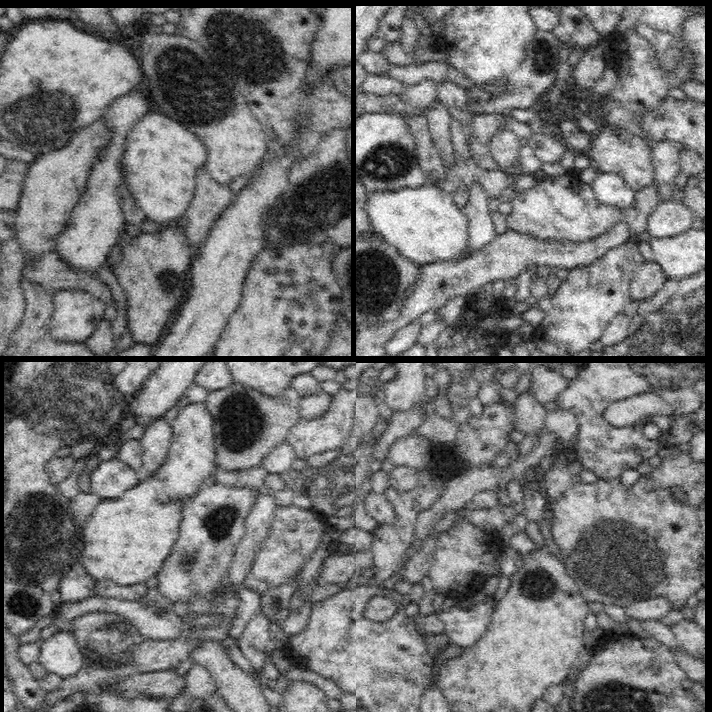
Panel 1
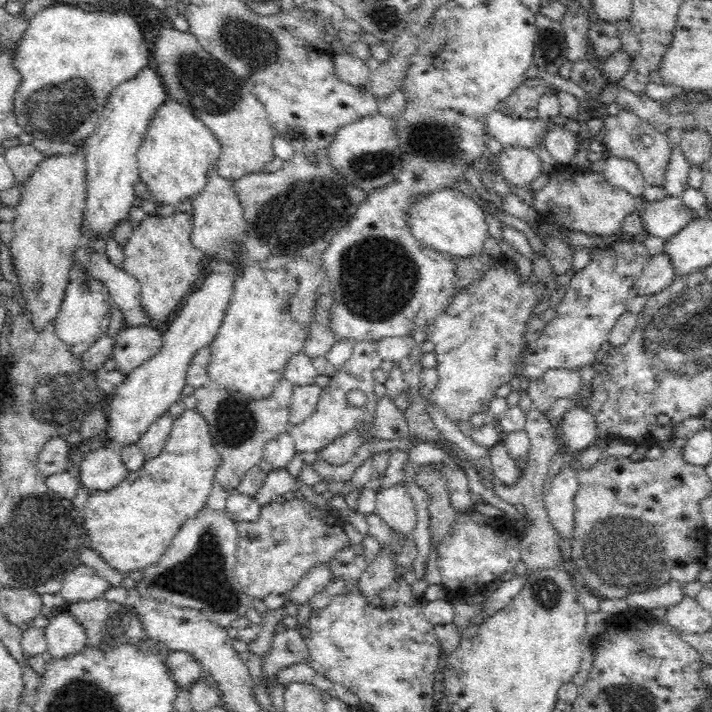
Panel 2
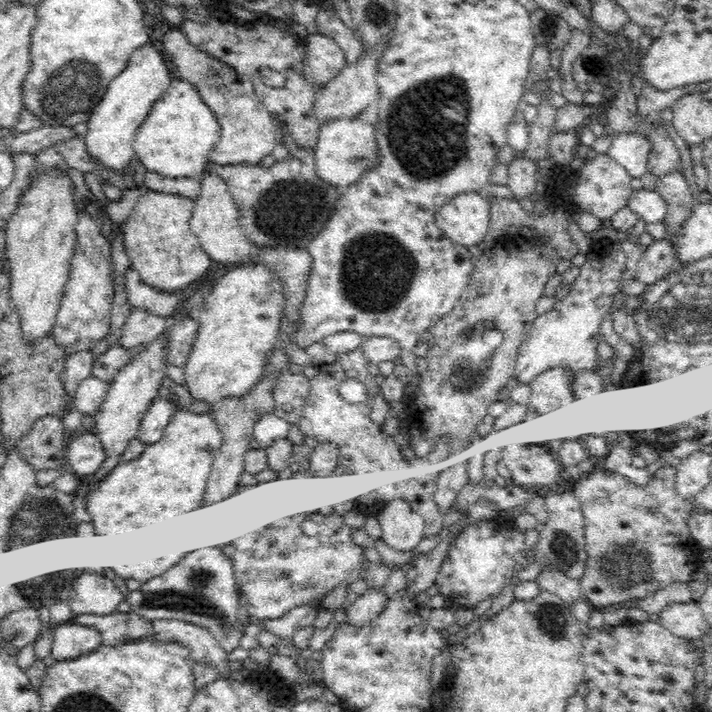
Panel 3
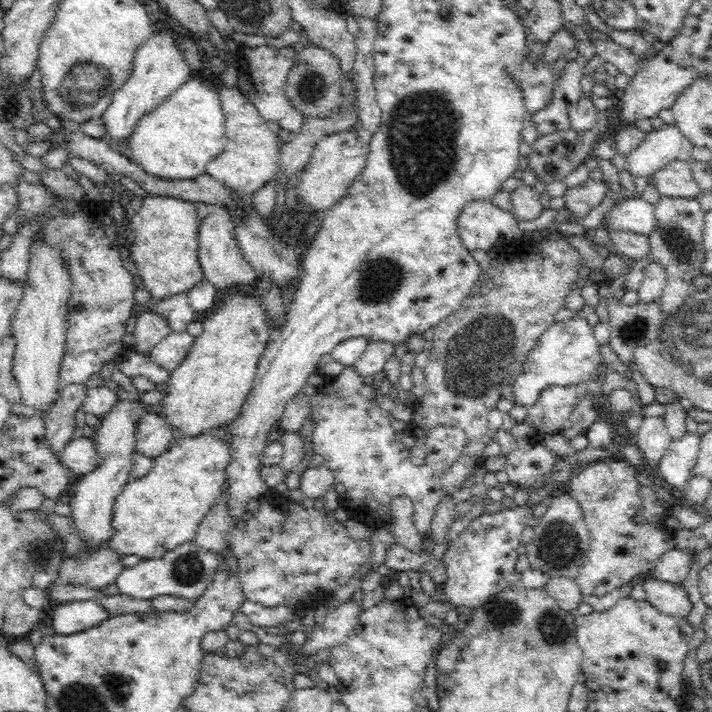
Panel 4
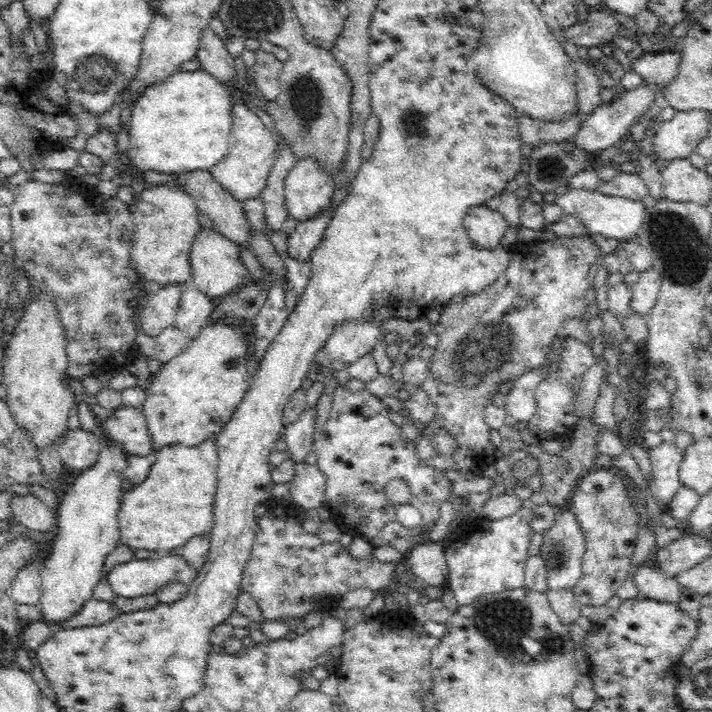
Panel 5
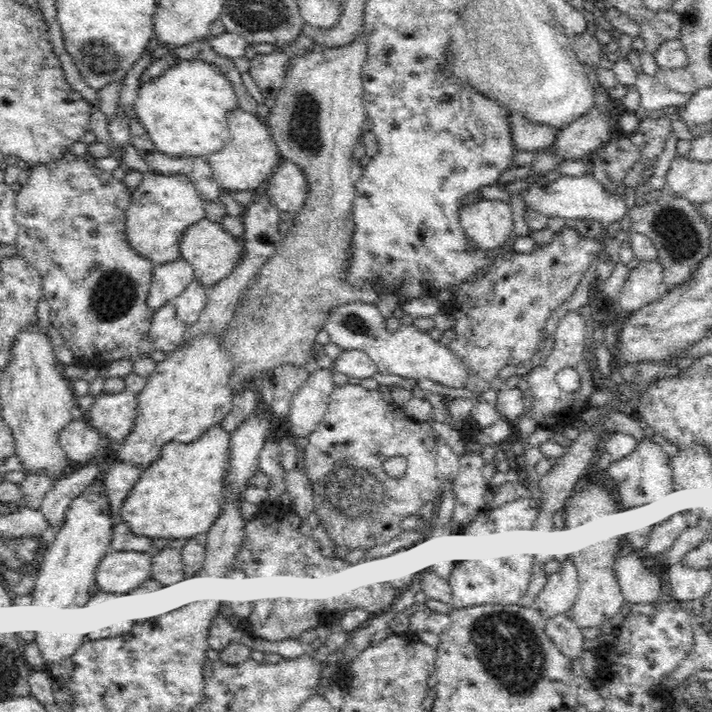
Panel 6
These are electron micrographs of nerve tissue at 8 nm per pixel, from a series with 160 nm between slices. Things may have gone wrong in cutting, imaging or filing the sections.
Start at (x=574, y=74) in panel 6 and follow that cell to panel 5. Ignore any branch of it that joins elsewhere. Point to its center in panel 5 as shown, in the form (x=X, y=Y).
(x=521, y=59)

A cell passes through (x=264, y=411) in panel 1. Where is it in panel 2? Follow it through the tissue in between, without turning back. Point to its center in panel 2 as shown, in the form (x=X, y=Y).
(x=240, y=428)

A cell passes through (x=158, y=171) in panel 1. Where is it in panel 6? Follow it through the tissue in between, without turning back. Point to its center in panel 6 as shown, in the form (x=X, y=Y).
(x=184, y=113)

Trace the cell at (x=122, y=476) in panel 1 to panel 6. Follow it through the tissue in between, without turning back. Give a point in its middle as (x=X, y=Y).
(x=80, y=443)

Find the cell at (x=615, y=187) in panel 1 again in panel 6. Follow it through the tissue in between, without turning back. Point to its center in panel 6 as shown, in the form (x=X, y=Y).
(x=711, y=102)

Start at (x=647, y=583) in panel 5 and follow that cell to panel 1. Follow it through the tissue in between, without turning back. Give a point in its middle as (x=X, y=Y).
(x=694, y=642)

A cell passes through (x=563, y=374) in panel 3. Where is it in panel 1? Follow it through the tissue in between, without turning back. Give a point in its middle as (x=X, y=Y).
(x=546, y=384)

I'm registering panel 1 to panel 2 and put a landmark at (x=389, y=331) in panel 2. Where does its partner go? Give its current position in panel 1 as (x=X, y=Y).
(x=382, y=336)

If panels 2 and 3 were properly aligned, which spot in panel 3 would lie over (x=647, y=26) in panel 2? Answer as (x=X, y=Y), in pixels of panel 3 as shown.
(x=645, y=16)

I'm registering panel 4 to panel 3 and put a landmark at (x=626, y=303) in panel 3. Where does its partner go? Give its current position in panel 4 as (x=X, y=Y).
(x=630, y=319)

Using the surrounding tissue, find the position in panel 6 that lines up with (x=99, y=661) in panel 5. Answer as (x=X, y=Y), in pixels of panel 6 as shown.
(x=101, y=673)

